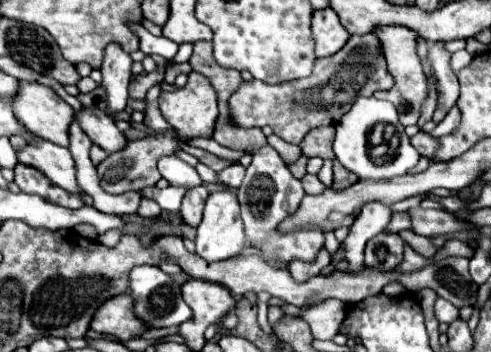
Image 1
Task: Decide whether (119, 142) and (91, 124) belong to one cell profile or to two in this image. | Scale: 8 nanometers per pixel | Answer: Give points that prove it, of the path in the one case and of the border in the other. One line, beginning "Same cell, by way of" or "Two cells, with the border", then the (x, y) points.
Same cell, by way of (105, 130)

